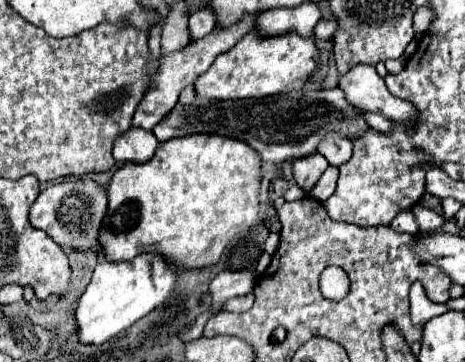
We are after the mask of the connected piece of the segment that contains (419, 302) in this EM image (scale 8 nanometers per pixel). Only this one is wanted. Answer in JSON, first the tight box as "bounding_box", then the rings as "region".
{"bounding_box":[409,282,447,326],"region":[[[415,282],[409,290],[409,300],[411,300],[411,324],[419,326],[425,324],[429,318],[447,312],[445,304],[435,304],[427,298],[423,286],[419,282]]]}

